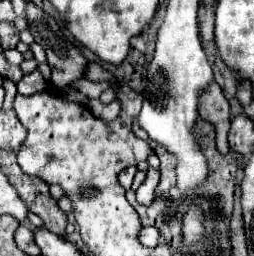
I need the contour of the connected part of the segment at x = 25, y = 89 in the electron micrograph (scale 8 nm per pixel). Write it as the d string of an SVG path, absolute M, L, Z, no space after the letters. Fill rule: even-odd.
M32 71L32 73L24 75L22 81L17 83L17 91L20 95L32 95L32 93L42 91L42 89L46 89L46 81L44 81L40 71Z

